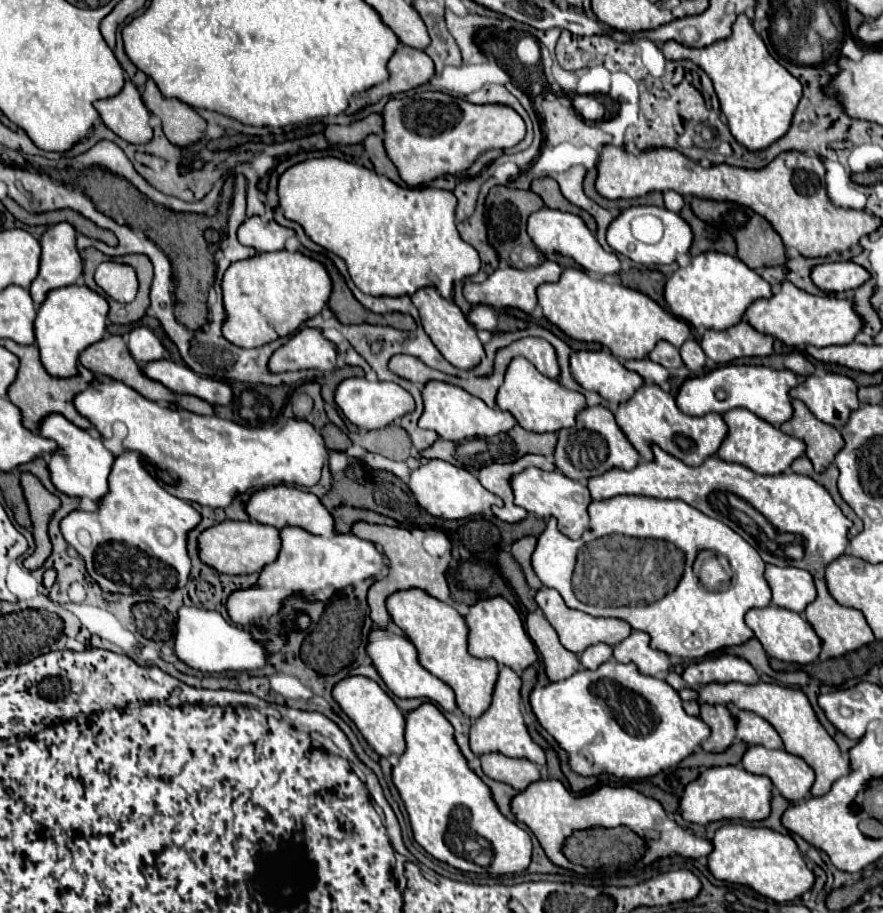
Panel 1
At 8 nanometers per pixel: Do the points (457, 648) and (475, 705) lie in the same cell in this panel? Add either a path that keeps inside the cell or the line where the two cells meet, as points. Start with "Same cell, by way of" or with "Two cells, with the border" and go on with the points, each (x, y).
Same cell, by way of (460, 679)

